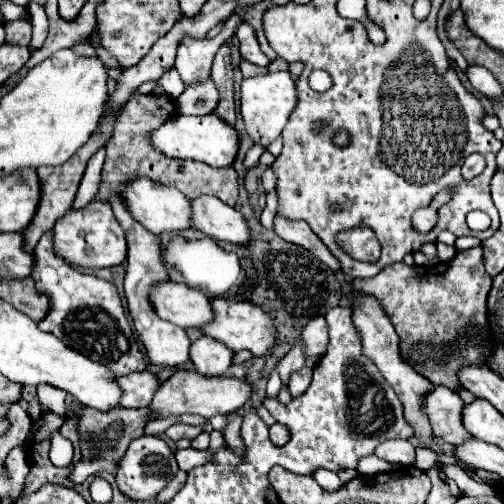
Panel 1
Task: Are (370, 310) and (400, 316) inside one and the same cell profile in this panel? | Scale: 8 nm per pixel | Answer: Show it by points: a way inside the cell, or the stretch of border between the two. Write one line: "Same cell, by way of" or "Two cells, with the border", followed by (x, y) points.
Two cells, with the border (355, 291), (360, 292), (365, 297), (377, 298), (377, 301), (381, 304), (400, 337), (402, 358), (418, 374), (425, 376), (435, 386)

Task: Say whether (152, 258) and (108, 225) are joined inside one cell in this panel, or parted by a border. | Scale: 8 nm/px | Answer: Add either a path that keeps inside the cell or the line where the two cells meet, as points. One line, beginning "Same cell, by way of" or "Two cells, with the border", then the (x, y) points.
Two cells, with the border (108, 201), (114, 211), (116, 220), (118, 220), (125, 232), (127, 240), (126, 265)

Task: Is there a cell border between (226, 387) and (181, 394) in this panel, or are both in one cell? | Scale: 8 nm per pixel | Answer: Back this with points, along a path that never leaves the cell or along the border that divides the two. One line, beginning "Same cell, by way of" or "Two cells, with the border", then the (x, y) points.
Same cell, by way of (178, 390)

